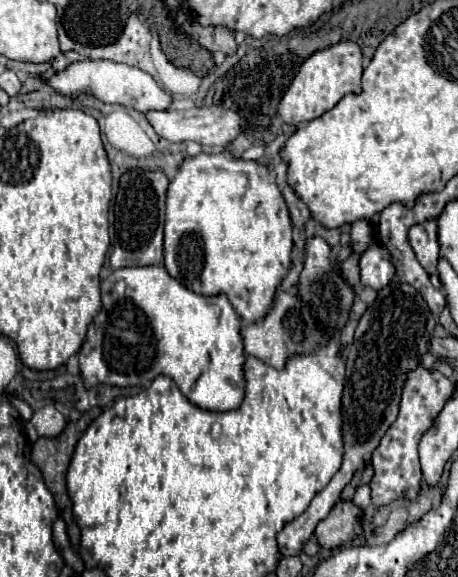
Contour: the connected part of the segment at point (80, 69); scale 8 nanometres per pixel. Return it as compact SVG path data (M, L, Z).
M112 60L74 62L74 64L66 66L62 72L52 72L48 78L44 78L44 76L38 76L38 78L42 78L50 88L54 88L62 96L72 98L78 92L86 92L106 104L120 104L120 106L134 108L140 112L164 110L164 108L170 108L170 104L172 104L172 98L156 84L156 80L150 74L146 74L134 66L112 62Z

